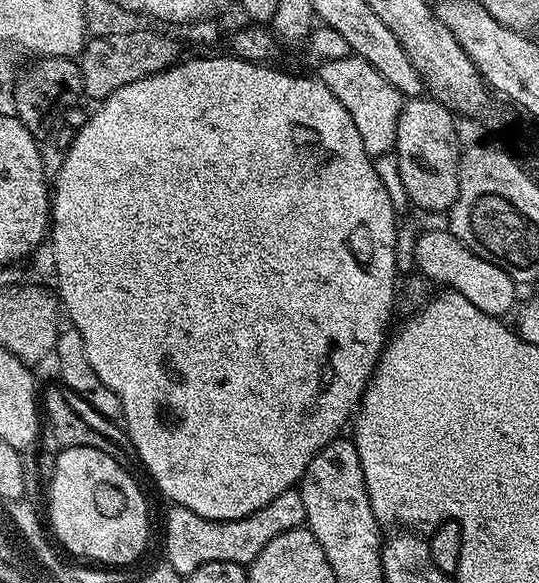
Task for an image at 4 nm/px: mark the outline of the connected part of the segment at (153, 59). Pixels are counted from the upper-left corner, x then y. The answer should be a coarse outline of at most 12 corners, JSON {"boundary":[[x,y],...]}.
{"boundary":[[139,27],[91,36],[80,53],[82,91],[105,99],[169,69],[169,36]]}

